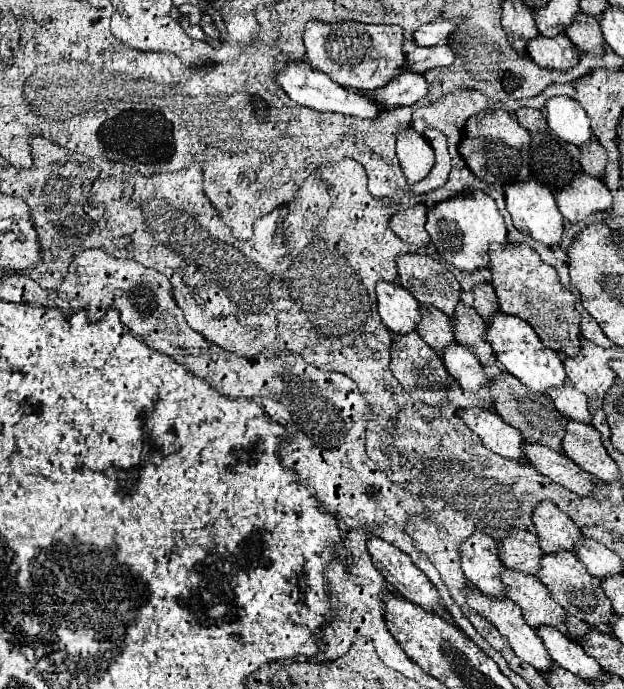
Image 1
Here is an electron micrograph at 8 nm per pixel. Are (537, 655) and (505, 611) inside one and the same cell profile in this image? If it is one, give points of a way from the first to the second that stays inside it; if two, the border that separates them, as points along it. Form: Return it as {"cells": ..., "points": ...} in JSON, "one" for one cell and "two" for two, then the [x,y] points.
{"cells":"one","points":[[519,629]]}

